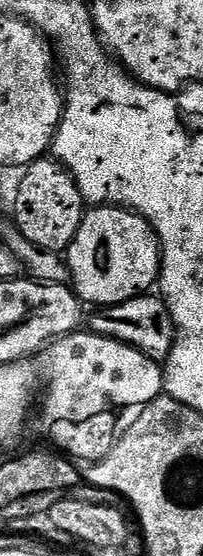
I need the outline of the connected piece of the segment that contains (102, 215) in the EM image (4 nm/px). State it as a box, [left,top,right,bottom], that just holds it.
[66,205,162,309]

